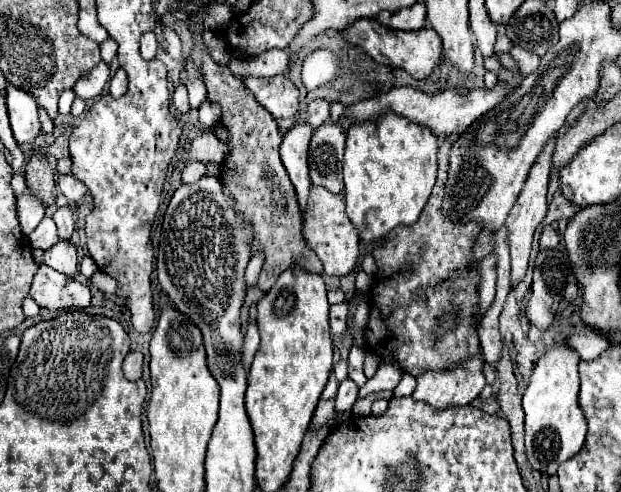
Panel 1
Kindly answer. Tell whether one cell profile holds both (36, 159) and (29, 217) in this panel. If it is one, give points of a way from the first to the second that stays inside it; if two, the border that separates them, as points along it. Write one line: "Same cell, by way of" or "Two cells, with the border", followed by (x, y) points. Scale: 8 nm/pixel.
Two cells, with the border (27, 191), (30, 191), (47, 207)

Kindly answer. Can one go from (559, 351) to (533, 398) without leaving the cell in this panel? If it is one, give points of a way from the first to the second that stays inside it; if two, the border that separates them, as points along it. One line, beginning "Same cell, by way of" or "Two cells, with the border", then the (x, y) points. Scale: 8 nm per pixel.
Same cell, by way of (547, 383)

